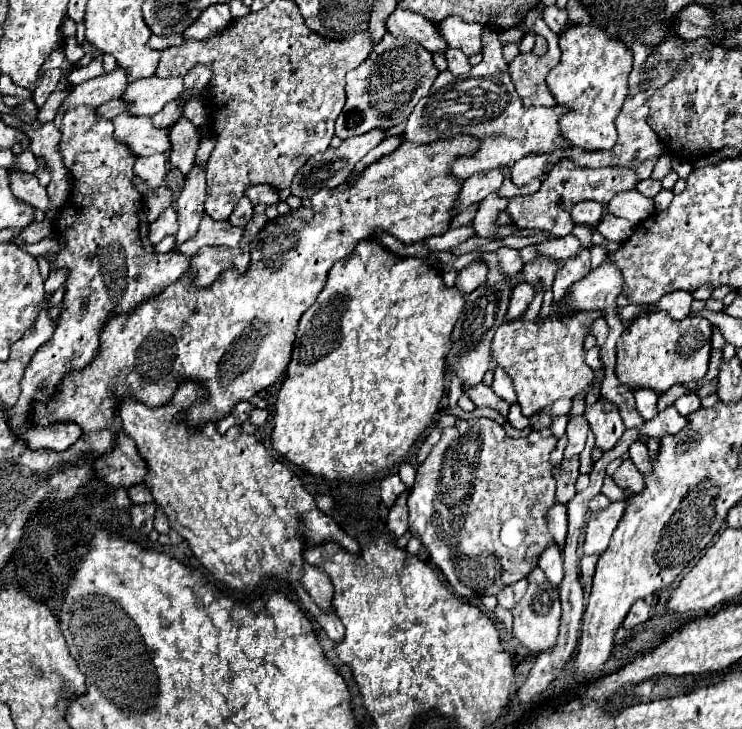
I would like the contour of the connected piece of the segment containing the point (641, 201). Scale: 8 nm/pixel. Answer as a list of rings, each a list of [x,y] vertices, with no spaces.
[[[636,189],[622,191],[620,195],[612,197],[612,201],[608,203],[608,211],[632,223],[642,223],[644,219],[648,219],[648,215],[654,213],[654,201],[650,197],[644,197]]]

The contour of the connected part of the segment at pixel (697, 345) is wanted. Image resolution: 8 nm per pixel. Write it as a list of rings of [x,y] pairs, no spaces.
[[[648,311],[638,315],[618,339],[616,375],[628,389],[648,387],[662,393],[674,383],[682,383],[694,391],[696,383],[708,371],[712,349],[710,335],[712,325],[702,317],[686,317],[682,321],[674,321],[664,311]]]

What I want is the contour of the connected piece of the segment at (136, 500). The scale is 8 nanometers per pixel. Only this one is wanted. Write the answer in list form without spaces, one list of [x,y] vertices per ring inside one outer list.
[[[144,483],[132,485],[132,487],[128,489],[128,495],[130,495],[130,499],[132,499],[132,503],[134,503],[134,505],[142,505],[142,503],[154,503],[152,493],[150,493],[150,489],[148,489]]]

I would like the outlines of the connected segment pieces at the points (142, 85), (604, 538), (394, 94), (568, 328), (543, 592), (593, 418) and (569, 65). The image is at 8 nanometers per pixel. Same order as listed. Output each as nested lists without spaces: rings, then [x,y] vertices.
[[[148,77],[134,81],[126,93],[124,99],[130,101],[130,113],[132,115],[156,115],[166,103],[180,99],[184,95],[184,79],[182,77]]]
[[[614,501],[606,509],[590,511],[586,519],[586,535],[584,535],[584,553],[594,555],[602,553],[608,547],[608,541],[624,515],[626,501]]]
[[[386,33],[372,49],[370,57],[346,75],[348,99],[344,111],[336,119],[336,135],[340,139],[348,139],[354,135],[364,135],[376,127],[390,129],[394,125],[406,123],[416,103],[430,93],[438,73],[440,71],[434,67],[432,53],[420,47],[420,43]]]
[[[558,303],[552,305],[548,317],[538,315],[534,321],[520,317],[502,323],[494,335],[492,357],[496,365],[510,375],[518,393],[518,405],[526,417],[534,415],[550,401],[574,397],[594,379],[594,371],[584,361],[584,339],[590,333],[590,327],[584,325],[586,313],[572,315],[572,319],[560,319],[560,315],[556,315],[556,307]]]
[[[530,583],[524,599],[516,603],[512,609],[514,615],[514,637],[520,639],[524,647],[530,649],[532,655],[540,655],[542,651],[548,651],[554,647],[556,637],[558,637],[558,625],[560,625],[560,599],[558,599],[558,589],[552,587],[552,583]]]
[[[596,401],[592,407],[586,407],[584,417],[590,423],[590,429],[596,437],[596,445],[602,451],[612,449],[626,431],[624,421],[620,419],[620,411],[616,411],[614,403]]]
[[[568,25],[560,35],[558,45],[562,51],[560,63],[548,73],[546,83],[556,103],[570,109],[570,113],[560,119],[562,133],[580,149],[610,151],[616,145],[614,119],[628,95],[632,51],[594,25]]]

